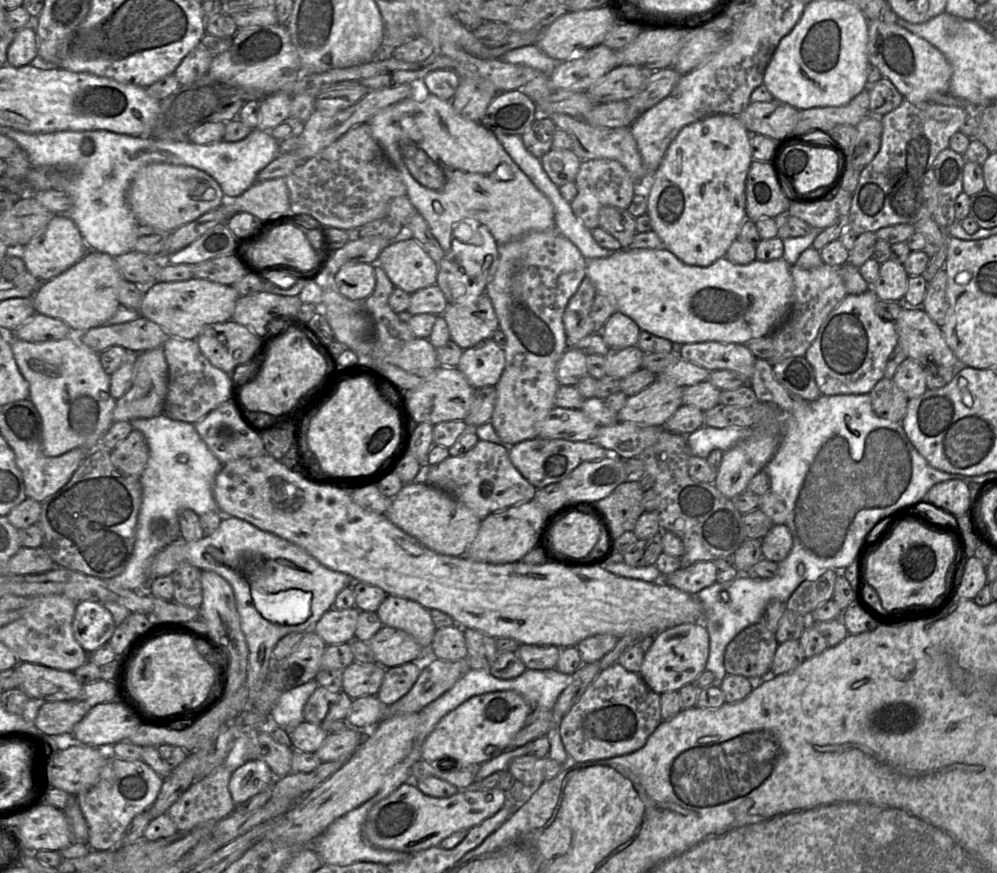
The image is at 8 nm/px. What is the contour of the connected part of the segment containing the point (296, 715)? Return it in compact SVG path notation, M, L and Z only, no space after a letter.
M314 680L283 692L272 709L273 721L286 731L292 731L297 725L304 721L304 706L318 687Z

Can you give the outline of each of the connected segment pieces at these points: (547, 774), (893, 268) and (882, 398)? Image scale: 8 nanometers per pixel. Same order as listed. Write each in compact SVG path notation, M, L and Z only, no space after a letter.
M525 755L512 760L509 773L523 785L534 788L534 792L544 782L553 779L563 769L563 765L548 757L536 758Z
M888 259L880 265L879 277L871 288L880 300L903 301L909 277L903 264Z
M884 377L879 380L869 395L877 416L893 422L903 420L910 399L892 379Z

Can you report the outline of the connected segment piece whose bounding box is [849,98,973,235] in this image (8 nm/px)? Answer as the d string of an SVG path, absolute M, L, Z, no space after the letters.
M904 98L898 108L883 115L881 146L873 160L860 173L852 195L849 228L860 235L902 223L914 225L922 219L933 217L939 202L934 161L941 151L949 148L950 138L960 132L972 109L973 107L945 106L930 101L911 103Z

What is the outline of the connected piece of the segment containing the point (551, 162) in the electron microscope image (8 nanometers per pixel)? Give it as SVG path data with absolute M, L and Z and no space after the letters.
M551 149L540 158L544 170L559 187L575 182L582 159L570 149Z

